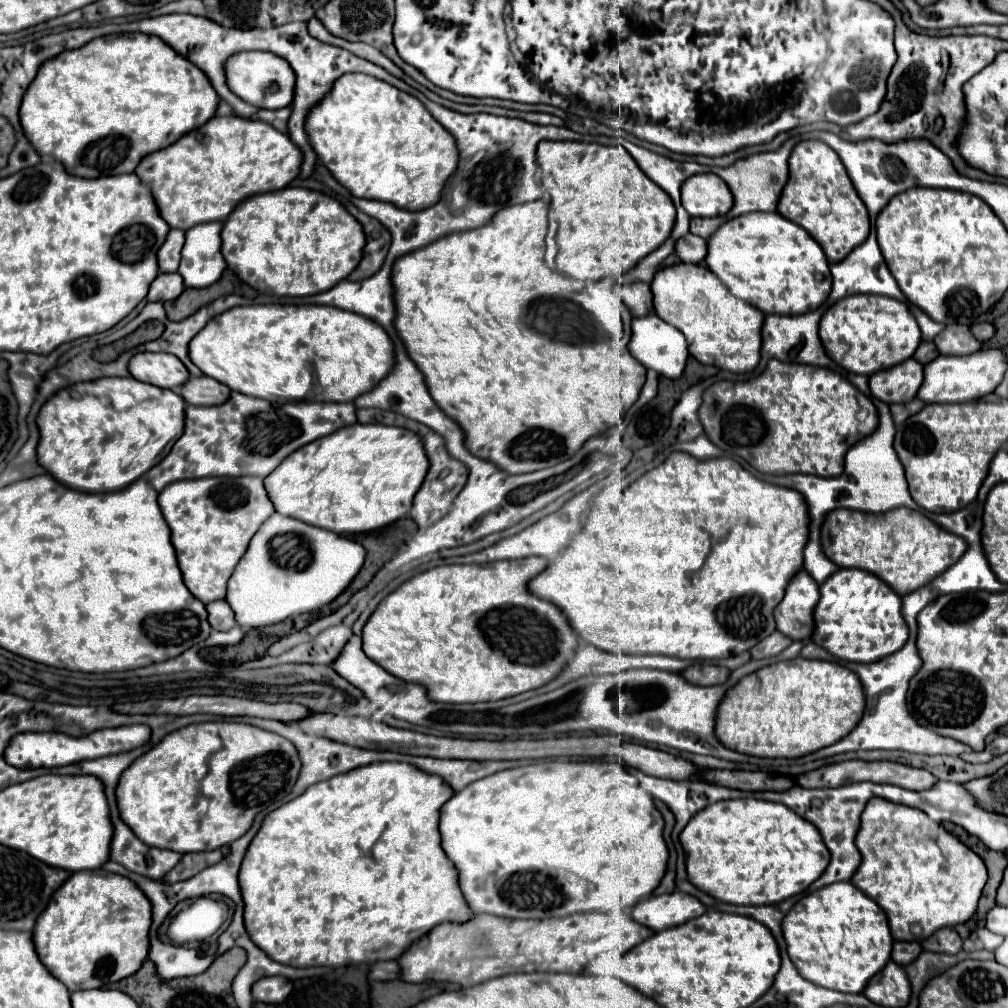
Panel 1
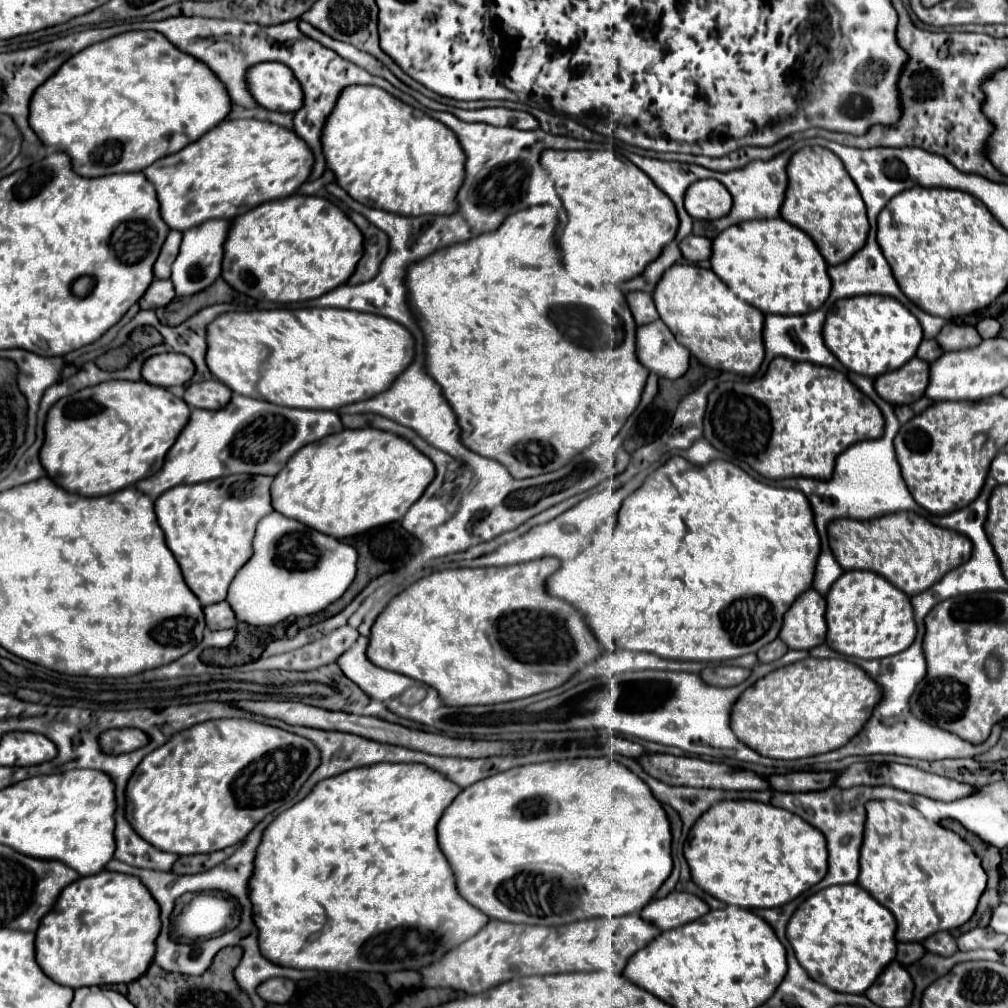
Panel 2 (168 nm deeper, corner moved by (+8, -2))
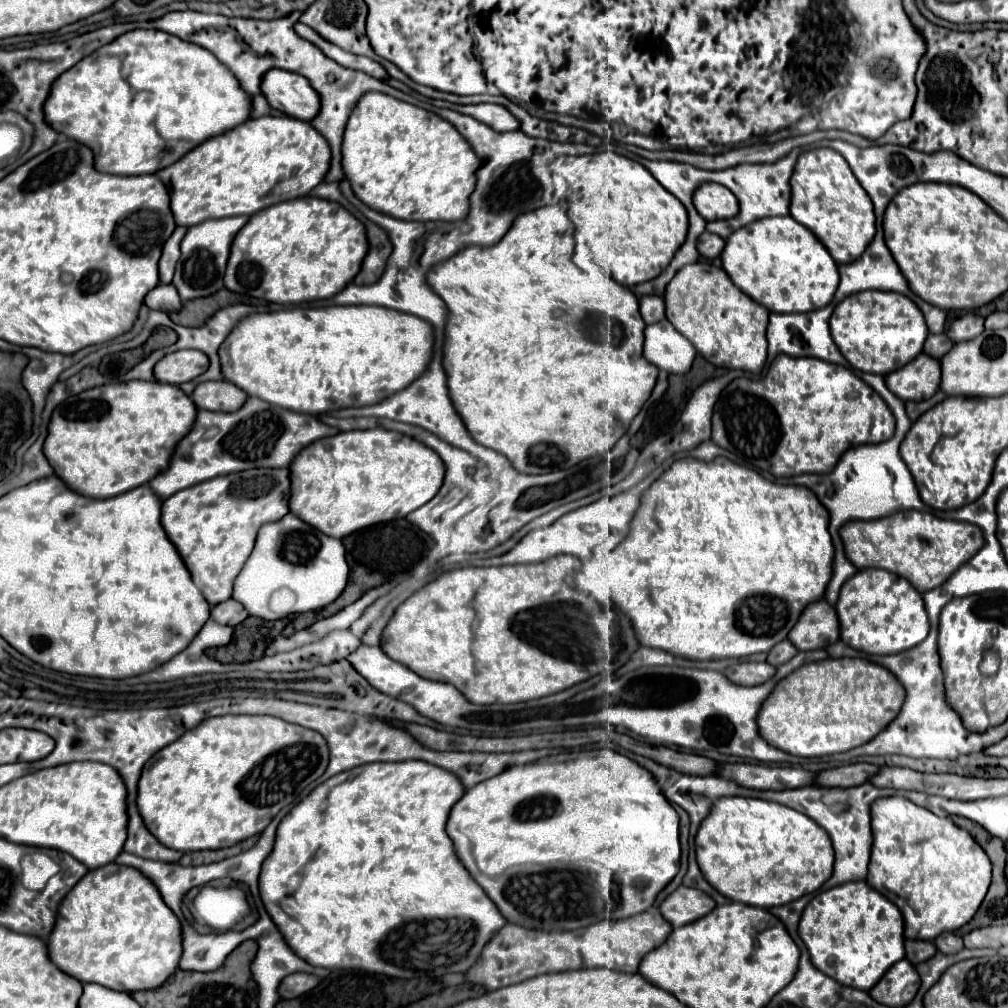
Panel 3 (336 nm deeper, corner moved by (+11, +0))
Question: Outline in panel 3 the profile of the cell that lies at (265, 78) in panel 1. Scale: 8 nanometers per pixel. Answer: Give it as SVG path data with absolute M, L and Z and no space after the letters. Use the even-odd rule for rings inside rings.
M272 68L264 74L260 88L268 104L286 116L308 122L318 114L320 98L312 90L308 80L300 74Z

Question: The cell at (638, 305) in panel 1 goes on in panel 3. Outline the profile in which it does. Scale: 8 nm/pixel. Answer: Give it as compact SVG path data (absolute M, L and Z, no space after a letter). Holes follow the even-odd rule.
M642 296L640 302L640 314L646 324L660 322L664 318L664 300L660 296Z

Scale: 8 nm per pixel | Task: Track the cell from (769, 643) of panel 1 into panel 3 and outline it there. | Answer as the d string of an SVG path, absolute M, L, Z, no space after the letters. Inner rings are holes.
M782 640L780 644L776 644L776 648L772 648L772 652L768 652L768 664L772 666L778 666L778 664L784 664L788 662L798 650L792 646L790 640Z

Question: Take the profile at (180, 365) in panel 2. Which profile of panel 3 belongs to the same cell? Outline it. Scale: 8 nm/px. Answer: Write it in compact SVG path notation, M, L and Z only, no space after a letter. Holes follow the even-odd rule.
M178 350L166 354L154 366L154 378L166 384L182 384L194 380L208 368L208 356L200 350Z

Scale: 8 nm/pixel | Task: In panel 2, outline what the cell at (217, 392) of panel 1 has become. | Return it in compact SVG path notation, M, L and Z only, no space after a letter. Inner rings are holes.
M205 380L199 384L191 384L185 390L183 400L193 408L205 408L205 410L219 410L229 404L233 392L221 384L219 380Z

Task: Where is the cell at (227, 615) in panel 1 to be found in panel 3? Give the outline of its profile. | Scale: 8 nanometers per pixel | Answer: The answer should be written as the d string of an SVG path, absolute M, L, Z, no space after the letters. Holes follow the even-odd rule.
M226 600L224 604L212 606L210 618L214 618L218 624L224 624L224 626L236 626L236 624L240 624L242 620L248 618L248 612L246 612L244 606L238 604L236 600Z

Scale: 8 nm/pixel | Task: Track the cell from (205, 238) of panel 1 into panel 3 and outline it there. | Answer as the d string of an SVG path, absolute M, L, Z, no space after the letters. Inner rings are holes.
M230 216L220 220L206 220L204 224L188 228L182 240L182 248L180 248L182 254L180 254L180 260L176 262L176 274L172 280L182 300L210 296L220 288L224 288L222 278L226 270L226 260L230 254L230 244L246 222L248 222L248 216Z

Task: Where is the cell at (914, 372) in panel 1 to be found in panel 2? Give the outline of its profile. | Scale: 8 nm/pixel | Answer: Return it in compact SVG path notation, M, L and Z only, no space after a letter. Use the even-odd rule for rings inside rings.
M911 358L895 372L887 372L875 378L875 390L891 404L911 404L925 394L929 386L929 364L921 358Z

